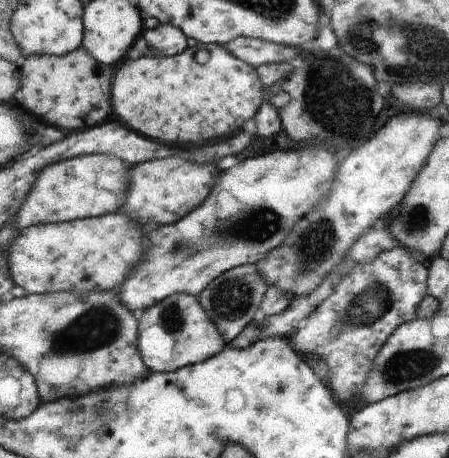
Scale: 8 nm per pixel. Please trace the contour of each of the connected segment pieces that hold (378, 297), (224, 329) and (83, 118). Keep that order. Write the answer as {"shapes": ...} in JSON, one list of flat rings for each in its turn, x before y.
{"shapes":[[[406,247,380,252,380,256,374,262,354,264,346,272,346,276,342,276,338,280,338,284,334,286,334,292,308,316,305,324,288,339,292,350,304,359,309,357,326,362,327,370,330,370,328,385,335,393,338,402,346,401,350,408,352,408,354,401,364,403,364,400,360,398,360,388,366,382,372,360,376,358,380,348,386,344,386,340,392,336,392,332,398,326,417,317,418,304,424,300,425,296,428,296,427,278,427,268,414,258,412,251]],[[245,264,231,268,217,276,202,292,197,296,200,306,224,338,226,345,237,338,238,334,248,326,248,324,260,317,260,303,264,298,264,293,269,285,258,272,255,264]],[[76,48,64,56,30,54,22,56,20,63,22,78,17,102,39,122,69,134,94,128,110,114,112,67,96,61,84,48]]]}

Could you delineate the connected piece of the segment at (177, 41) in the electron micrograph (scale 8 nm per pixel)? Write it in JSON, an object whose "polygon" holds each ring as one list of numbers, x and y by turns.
{"polygon":[[160,24,156,28,144,30,151,53,159,56,174,56,188,47,187,36,174,24]]}

